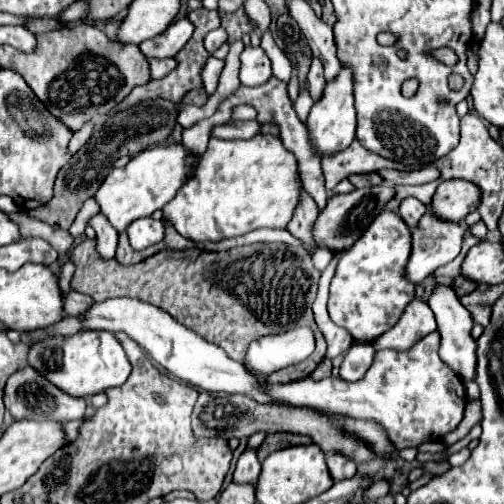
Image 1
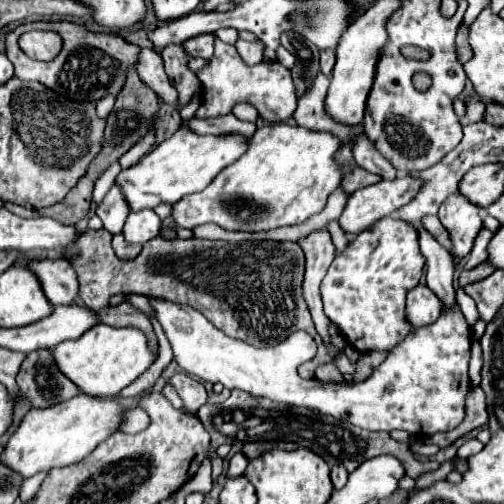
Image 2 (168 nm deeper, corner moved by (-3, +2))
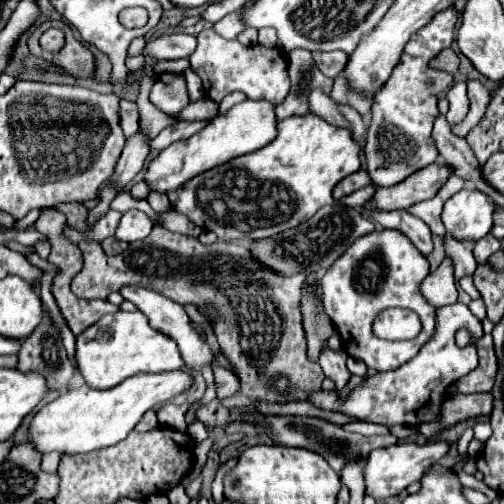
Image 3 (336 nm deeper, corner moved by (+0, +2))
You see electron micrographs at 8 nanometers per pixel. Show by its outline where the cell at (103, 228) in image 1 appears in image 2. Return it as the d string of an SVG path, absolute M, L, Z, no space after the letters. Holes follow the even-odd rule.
M113 182L107 196L97 206L97 216L103 220L105 230L109 230L111 234L119 234L123 230L127 214L129 214L127 200L123 198L123 192L119 190L119 186L115 186L115 182Z

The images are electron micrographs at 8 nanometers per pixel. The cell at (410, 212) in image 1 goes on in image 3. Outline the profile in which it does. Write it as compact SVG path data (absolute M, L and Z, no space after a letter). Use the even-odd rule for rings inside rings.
M444 236L444 248L446 248L446 256L452 260L456 280L460 280L466 274L474 274L476 260L472 256L472 246L470 244L458 242L452 236Z

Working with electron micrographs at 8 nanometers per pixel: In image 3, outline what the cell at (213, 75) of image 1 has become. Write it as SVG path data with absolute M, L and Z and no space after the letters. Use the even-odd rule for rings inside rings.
M170 60L170 62L158 62L156 66L156 74L164 74L164 72L174 72L174 74L182 74L184 70L190 68L188 60Z

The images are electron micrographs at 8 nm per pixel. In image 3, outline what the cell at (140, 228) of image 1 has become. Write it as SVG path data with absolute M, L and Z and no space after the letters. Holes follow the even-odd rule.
M128 210L116 230L116 238L124 240L124 242L134 242L134 240L142 240L150 234L154 222L140 210Z

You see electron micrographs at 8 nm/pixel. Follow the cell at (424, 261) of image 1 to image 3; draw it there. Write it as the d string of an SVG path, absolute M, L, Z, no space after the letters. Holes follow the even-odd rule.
M460 190L454 194L442 212L446 232L460 242L478 242L492 228L494 204L480 190Z

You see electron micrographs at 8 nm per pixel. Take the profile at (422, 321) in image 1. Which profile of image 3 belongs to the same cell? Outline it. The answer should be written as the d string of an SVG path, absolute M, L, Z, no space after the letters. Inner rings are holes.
M446 258L434 272L430 272L422 284L420 284L420 292L424 296L424 300L430 306L448 306L454 304L458 298L456 286L454 286L454 276L452 276L452 264Z

